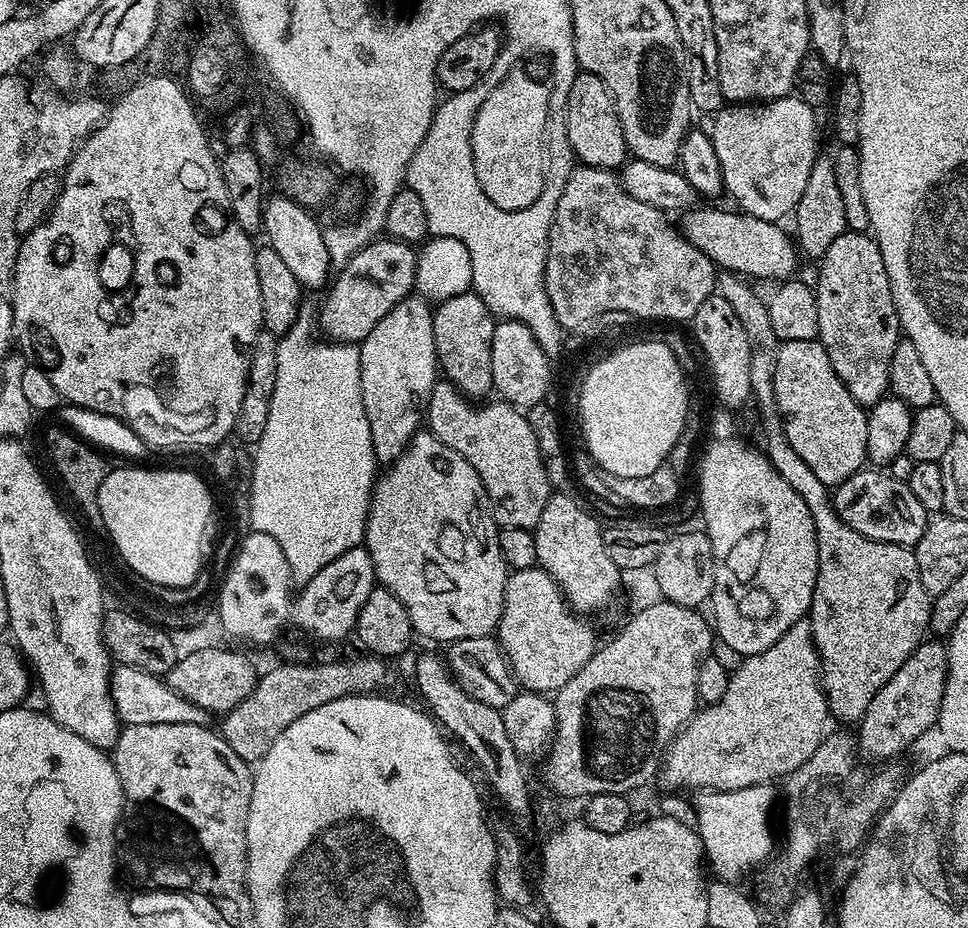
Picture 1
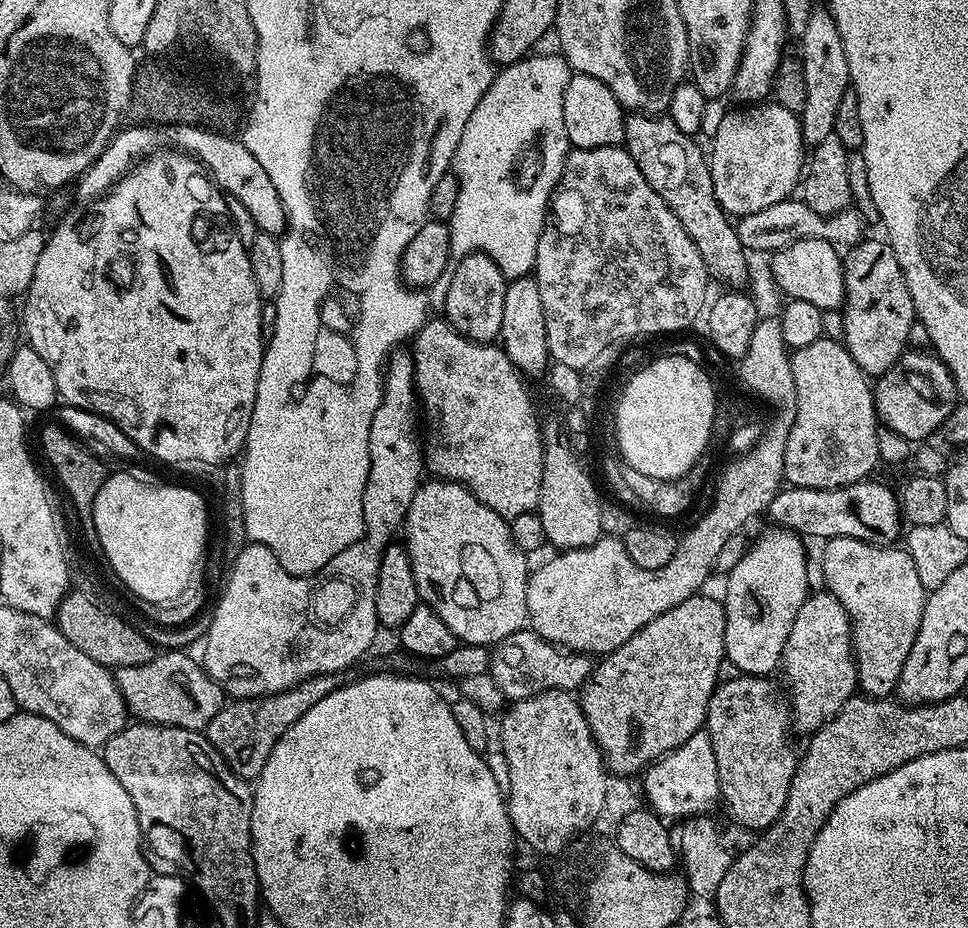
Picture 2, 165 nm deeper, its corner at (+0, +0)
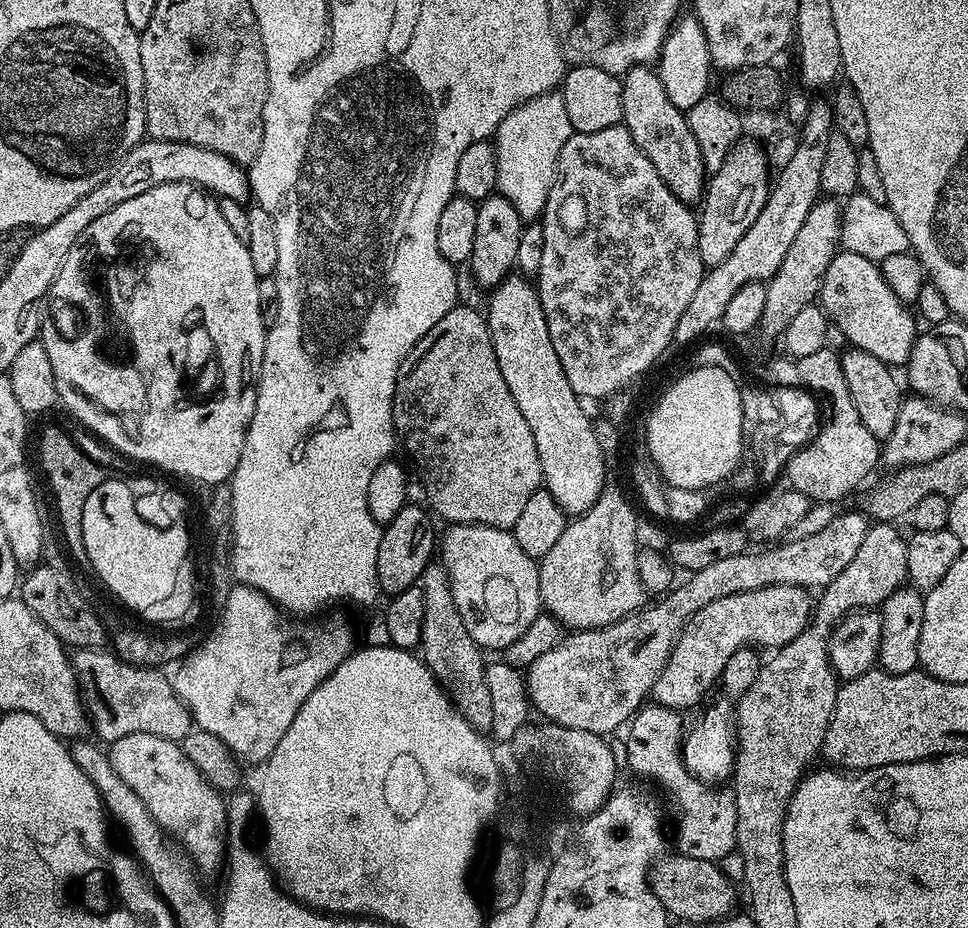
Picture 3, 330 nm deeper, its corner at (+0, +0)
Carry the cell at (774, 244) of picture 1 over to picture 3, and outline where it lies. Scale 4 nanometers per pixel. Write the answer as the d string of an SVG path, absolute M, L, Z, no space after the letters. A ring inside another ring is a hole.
M837 251L820 284L818 303L823 308L824 315L834 325L835 331L837 328L849 340L847 343L851 347L866 350L866 354L874 354L874 358L889 366L907 365L908 355L912 353L918 335L918 320L913 309L895 296L894 290L884 280L881 265L877 261L862 258L862 254Z

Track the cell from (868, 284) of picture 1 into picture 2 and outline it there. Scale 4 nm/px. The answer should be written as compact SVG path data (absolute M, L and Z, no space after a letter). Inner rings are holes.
M866 238L847 251L844 261L842 342L864 374L878 378L907 349L916 311L893 248L887 241Z

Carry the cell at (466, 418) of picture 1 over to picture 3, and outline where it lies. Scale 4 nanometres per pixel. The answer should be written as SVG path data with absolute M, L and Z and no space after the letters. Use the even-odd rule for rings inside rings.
M457 306L449 310L446 318L441 318L425 336L412 347L410 354L400 364L396 375L396 389L392 399L392 426L396 430L399 443L404 443L410 459L416 463L416 472L420 475L420 484L424 487L424 496L427 507L437 517L448 520L453 524L485 524L491 528L511 529L522 515L522 509L530 499L530 494L541 491L542 477L540 474L540 459L538 446L534 446L534 434L522 418L522 410L518 410L518 402L514 402L514 394L510 394L510 386L506 386L506 378L502 378L502 370L498 370L498 358L494 354L494 346L490 338L488 322L483 311L476 308L463 308Z

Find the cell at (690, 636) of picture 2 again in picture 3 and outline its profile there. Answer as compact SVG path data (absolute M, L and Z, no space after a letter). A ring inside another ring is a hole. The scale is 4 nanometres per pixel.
M771 584L758 590L730 594L726 598L718 598L714 602L710 602L710 606L702 606L702 610L694 613L688 623L684 625L684 630L672 647L672 653L662 674L658 674L658 682L654 682L651 699L665 710L694 707L712 687L714 689L717 687L726 662L730 662L730 658L739 648L749 646L755 646L760 650L783 648L803 628L808 627L814 611L813 601L811 599L808 601L808 596L809 593L805 589L793 584Z

